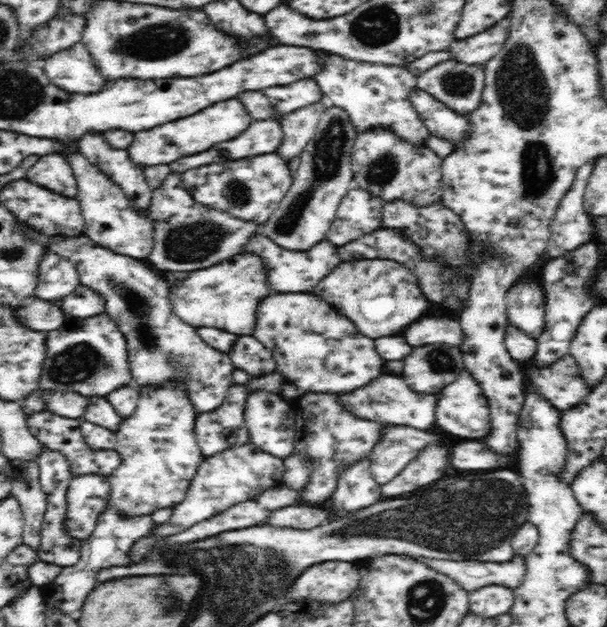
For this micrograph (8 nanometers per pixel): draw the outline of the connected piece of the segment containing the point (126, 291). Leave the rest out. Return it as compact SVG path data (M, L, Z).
M86 235L78 237L51 236L47 246L52 252L71 261L78 270L82 285L96 291L96 295L104 300L105 312L126 338L130 373L132 380L139 387L160 387L168 381L181 381L197 414L211 412L222 405L228 388L235 384L232 377L234 364L228 354L214 349L210 344L204 342L200 334L196 333L193 325L174 315L172 302L170 302L170 285L161 271L150 267L143 260L114 253L112 250L96 244Z

